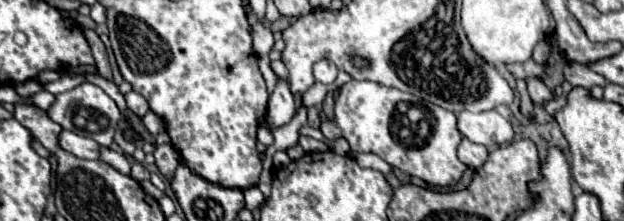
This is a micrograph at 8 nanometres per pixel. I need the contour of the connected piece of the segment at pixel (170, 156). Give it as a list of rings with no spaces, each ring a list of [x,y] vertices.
[[[160,144],[160,146],[156,146],[154,156],[156,156],[156,166],[158,166],[158,170],[162,172],[162,176],[164,176],[166,180],[172,180],[174,168],[180,164],[180,154],[178,154],[178,150],[176,150],[172,144]]]

